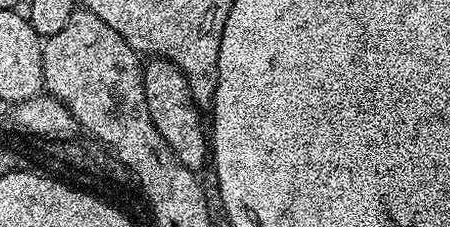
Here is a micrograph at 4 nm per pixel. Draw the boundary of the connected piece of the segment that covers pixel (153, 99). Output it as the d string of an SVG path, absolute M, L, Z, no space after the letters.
M152 57L143 64L144 92L146 93L146 109L150 109L150 121L162 133L162 141L170 145L174 157L186 165L186 169L199 172L200 166L210 159L210 135L206 123L200 120L201 108L196 106L190 93L190 85L186 77L178 69L178 65L169 59Z

